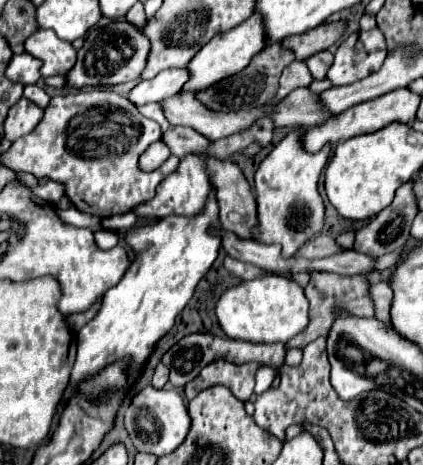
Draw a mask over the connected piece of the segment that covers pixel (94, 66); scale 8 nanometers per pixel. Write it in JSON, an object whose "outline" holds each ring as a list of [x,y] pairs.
{"outline":[[[121,19],[121,21],[113,21],[105,27],[95,27],[91,31],[93,31],[93,35],[89,35],[85,39],[83,47],[77,51],[75,67],[65,75],[67,89],[119,85],[119,83],[127,83],[127,81],[141,77],[143,65],[147,61],[149,45],[147,45],[147,37],[143,37],[143,33],[137,27],[133,27],[125,19]]]}

